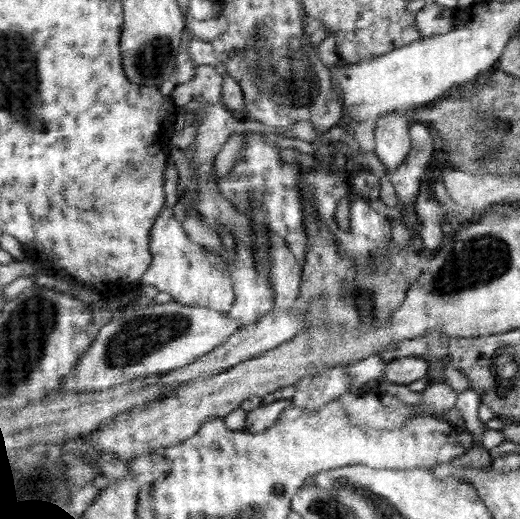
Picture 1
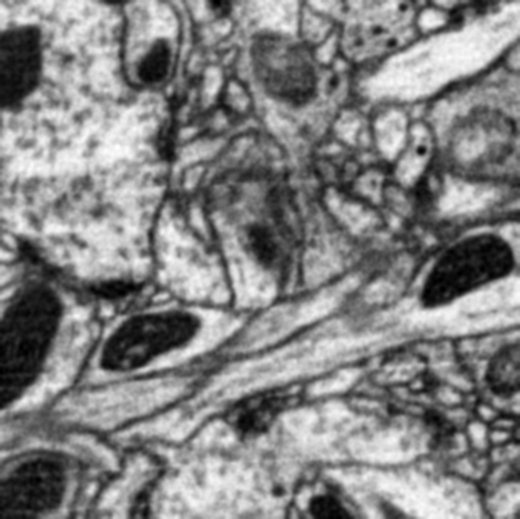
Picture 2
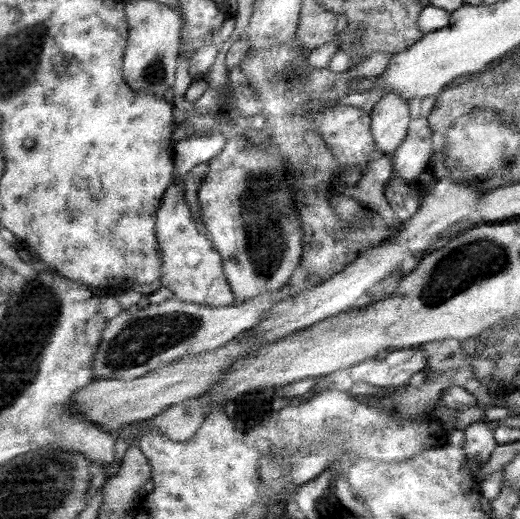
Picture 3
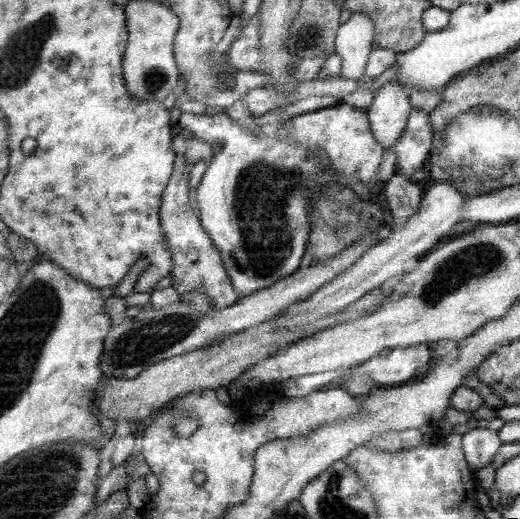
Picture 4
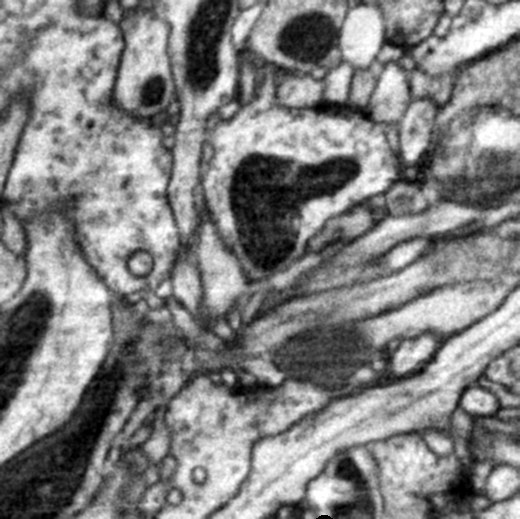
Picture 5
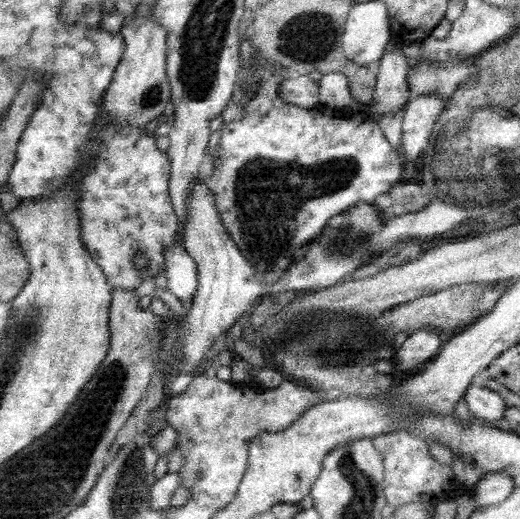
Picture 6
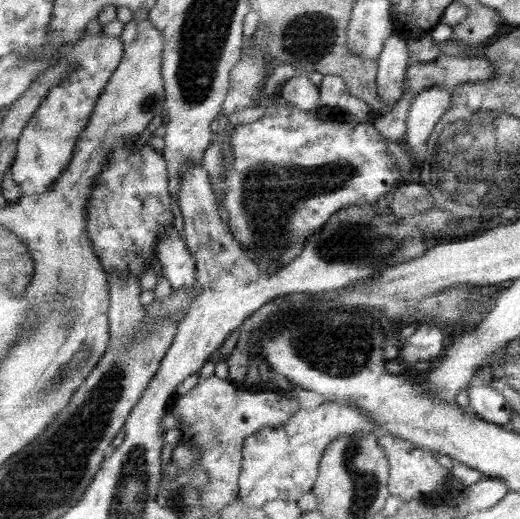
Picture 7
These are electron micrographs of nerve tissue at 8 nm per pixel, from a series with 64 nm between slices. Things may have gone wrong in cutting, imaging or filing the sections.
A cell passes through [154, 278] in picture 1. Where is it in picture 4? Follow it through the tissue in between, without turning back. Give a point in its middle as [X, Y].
[199, 269]

